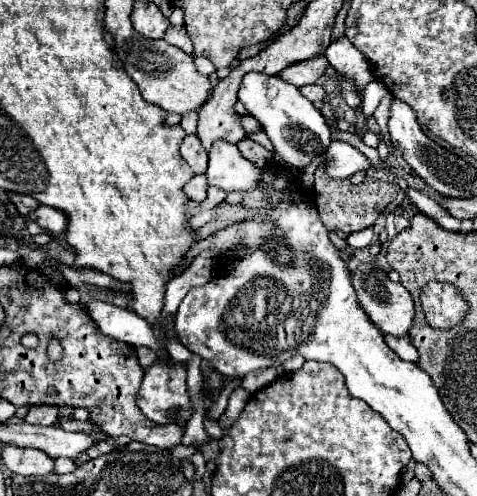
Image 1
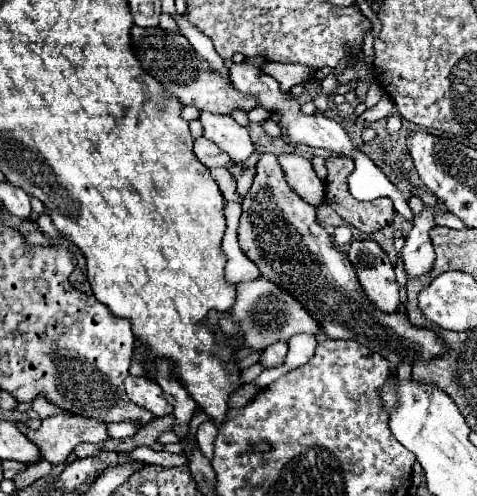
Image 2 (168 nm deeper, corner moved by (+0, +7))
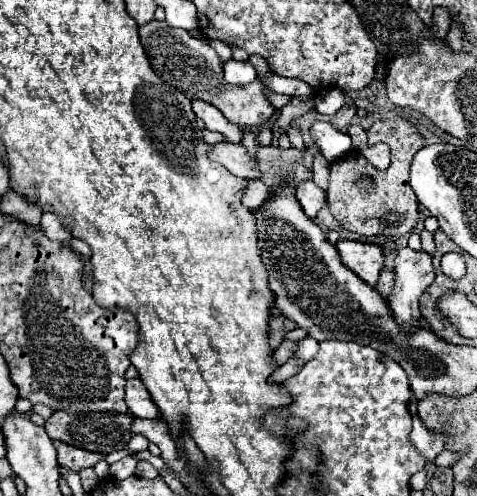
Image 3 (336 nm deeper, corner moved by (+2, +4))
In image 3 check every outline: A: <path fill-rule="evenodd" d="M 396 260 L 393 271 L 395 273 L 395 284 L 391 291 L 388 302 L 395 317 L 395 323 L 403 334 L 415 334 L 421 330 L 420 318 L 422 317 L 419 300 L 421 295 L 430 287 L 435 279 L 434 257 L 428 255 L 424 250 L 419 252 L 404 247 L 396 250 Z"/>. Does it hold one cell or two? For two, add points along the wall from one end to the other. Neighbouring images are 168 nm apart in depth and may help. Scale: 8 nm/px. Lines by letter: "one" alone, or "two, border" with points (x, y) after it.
A: one

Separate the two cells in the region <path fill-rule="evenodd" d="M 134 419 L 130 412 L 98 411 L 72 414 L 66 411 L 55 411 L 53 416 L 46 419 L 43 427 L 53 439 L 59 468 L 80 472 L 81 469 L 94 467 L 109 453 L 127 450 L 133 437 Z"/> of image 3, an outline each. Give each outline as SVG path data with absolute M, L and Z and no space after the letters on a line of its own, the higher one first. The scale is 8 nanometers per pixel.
M55 411L53 416L46 419L44 429L53 442L60 441L79 449L107 455L112 452L127 450L133 437L134 416L130 412L116 411L75 412Z
M55 441L53 445L57 450L57 461L59 468L70 469L70 471L80 472L81 469L94 467L94 465L103 459L105 455L86 451L69 445L64 442Z

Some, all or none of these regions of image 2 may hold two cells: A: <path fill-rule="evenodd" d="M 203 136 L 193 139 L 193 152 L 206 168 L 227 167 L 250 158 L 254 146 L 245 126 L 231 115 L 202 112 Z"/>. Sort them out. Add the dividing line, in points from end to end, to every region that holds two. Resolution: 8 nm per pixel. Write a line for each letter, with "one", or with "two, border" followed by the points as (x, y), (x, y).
A: two, border (203, 136), (215, 143), (234, 163)

